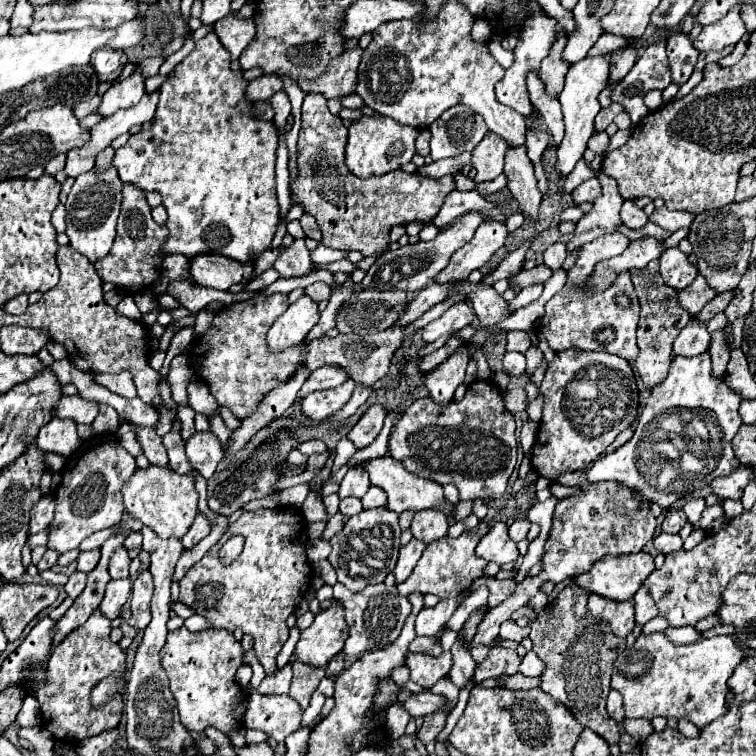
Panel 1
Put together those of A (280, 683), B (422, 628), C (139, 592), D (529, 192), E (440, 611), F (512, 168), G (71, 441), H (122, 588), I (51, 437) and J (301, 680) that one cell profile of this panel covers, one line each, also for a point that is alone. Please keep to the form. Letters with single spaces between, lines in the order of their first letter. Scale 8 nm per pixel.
A
B E
C
D F
G I
H
J

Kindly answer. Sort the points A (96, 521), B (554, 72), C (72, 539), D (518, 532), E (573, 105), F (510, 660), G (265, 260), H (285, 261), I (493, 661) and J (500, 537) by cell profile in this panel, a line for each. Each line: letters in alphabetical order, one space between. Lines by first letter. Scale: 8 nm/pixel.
A C
B
D
E
F I
G
H
J

